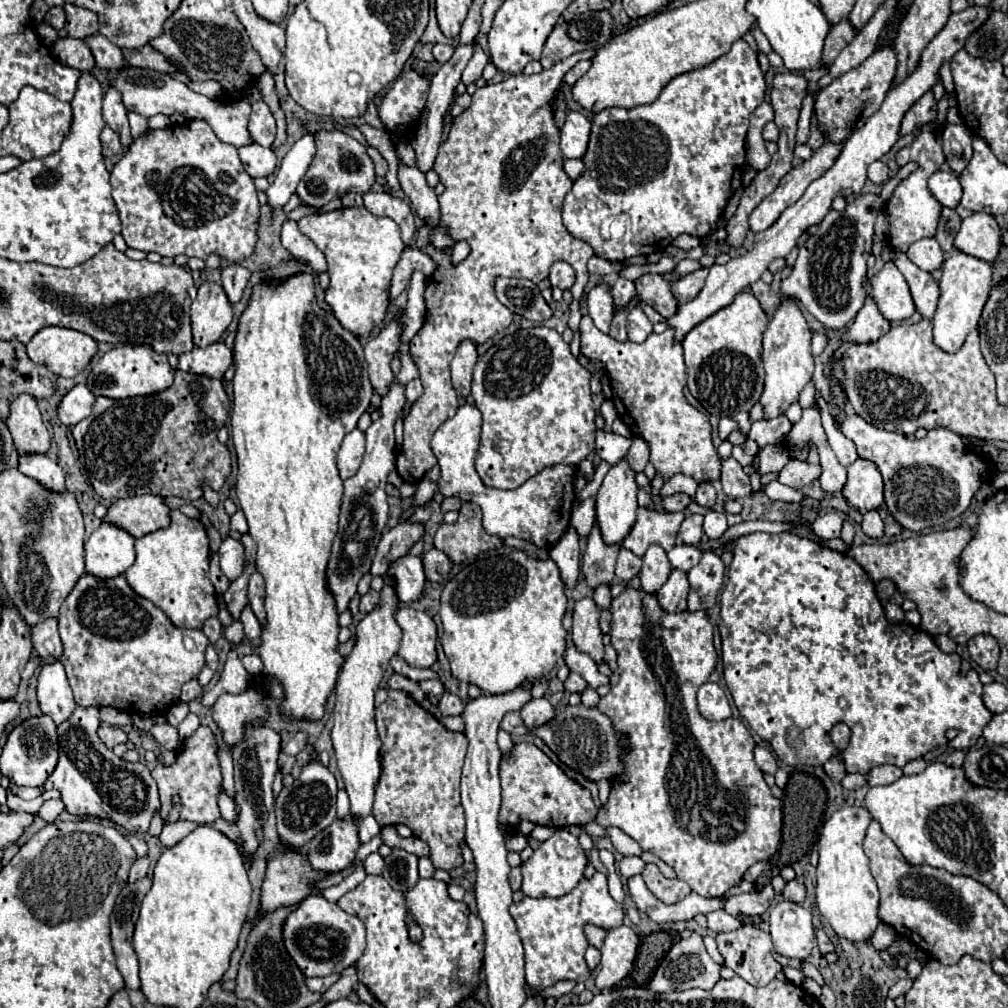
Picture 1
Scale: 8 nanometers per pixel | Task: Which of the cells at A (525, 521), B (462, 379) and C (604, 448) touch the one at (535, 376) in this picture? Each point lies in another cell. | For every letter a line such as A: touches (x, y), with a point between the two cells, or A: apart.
A: touches (500, 487)
B: touches (472, 377)
C: touches (594, 440)

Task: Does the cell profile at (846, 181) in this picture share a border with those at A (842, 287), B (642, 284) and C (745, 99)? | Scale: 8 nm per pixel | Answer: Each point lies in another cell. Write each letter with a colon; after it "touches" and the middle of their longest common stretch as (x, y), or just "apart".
A: touches (853, 196)
B: touches (675, 312)
C: apart

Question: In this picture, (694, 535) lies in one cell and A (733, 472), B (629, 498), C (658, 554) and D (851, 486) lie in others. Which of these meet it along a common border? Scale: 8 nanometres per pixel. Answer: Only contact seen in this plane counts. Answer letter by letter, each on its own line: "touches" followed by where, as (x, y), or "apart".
A: apart
B: apart
C: apart
D: apart

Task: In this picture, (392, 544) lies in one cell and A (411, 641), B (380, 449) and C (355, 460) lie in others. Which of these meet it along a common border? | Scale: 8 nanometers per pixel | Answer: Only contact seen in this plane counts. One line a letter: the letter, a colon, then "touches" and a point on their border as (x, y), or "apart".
A: apart
B: touches (375, 550)
C: apart

